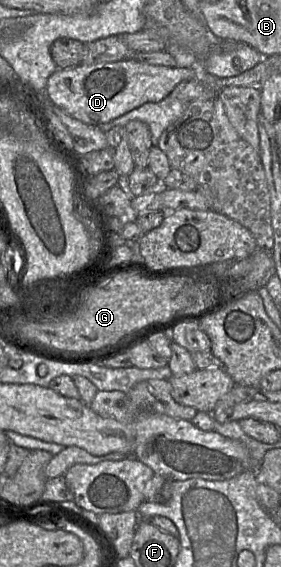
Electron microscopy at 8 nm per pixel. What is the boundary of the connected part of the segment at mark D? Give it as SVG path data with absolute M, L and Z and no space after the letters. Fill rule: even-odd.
M133 58L92 65L79 64L68 69L57 69L48 79L45 95L51 103L88 125L103 125L140 107L145 103L158 103L172 93L178 84L191 81L194 68L154 66Z

